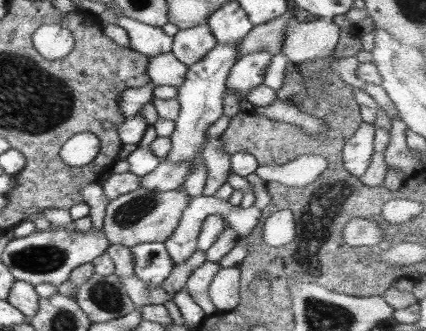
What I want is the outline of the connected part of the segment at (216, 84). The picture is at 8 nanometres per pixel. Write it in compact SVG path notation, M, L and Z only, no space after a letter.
M241 41L235 45L216 43L202 60L188 67L185 80L178 88L176 96L180 104L180 114L174 121L175 127L170 136L172 151L166 156L166 161L170 163L190 161L201 152L203 144L207 142L206 132L209 126L224 114L223 97L226 91L226 80L231 67L239 59L239 44Z

